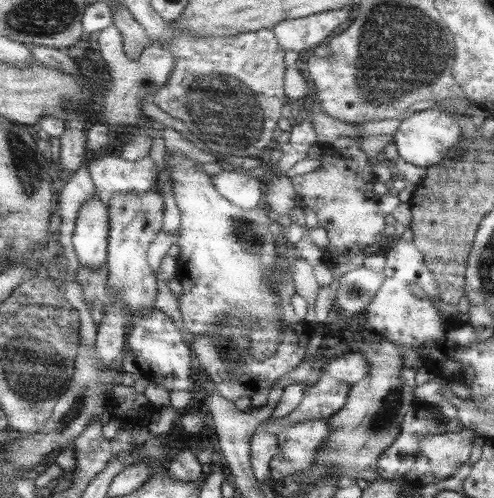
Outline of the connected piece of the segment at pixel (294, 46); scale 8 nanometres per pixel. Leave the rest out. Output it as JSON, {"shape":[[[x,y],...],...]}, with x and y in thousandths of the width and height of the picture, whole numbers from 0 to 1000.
{"shape":[[[706,14],[628,28],[617,36],[593,36],[561,44],[551,68],[573,104],[617,110],[619,100],[638,96],[670,76],[670,64],[706,36]]]}

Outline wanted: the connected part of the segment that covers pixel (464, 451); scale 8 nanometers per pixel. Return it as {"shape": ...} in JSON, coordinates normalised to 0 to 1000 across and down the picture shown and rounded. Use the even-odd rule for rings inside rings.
{"shape":[[[935,859],[925,867],[901,867],[848,882],[848,908],[864,924],[883,968],[915,956],[931,934],[945,928],[955,890],[968,876],[955,863]]]}

